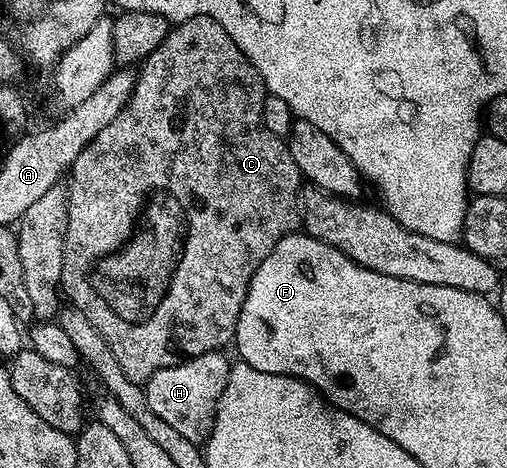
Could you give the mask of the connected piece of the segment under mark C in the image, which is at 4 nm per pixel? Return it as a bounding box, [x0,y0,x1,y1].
[60,16,302,384]

